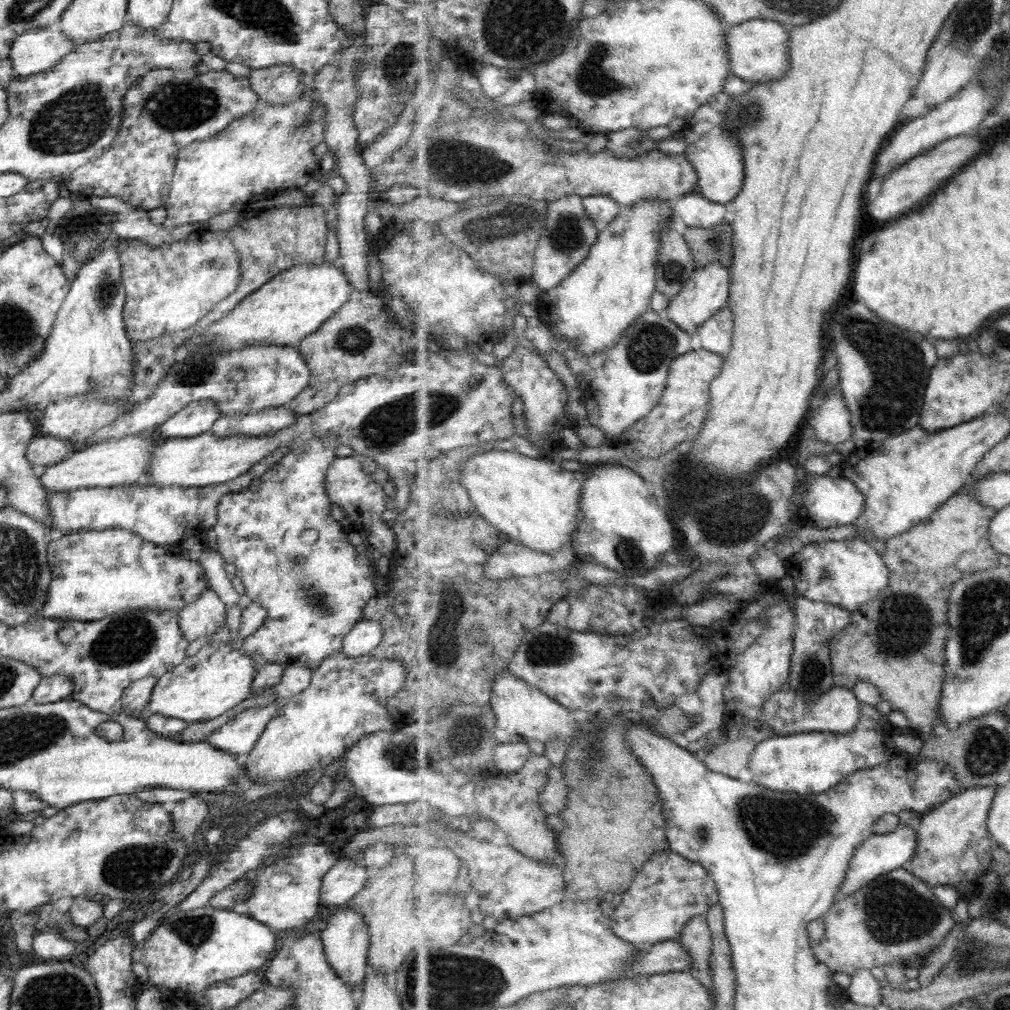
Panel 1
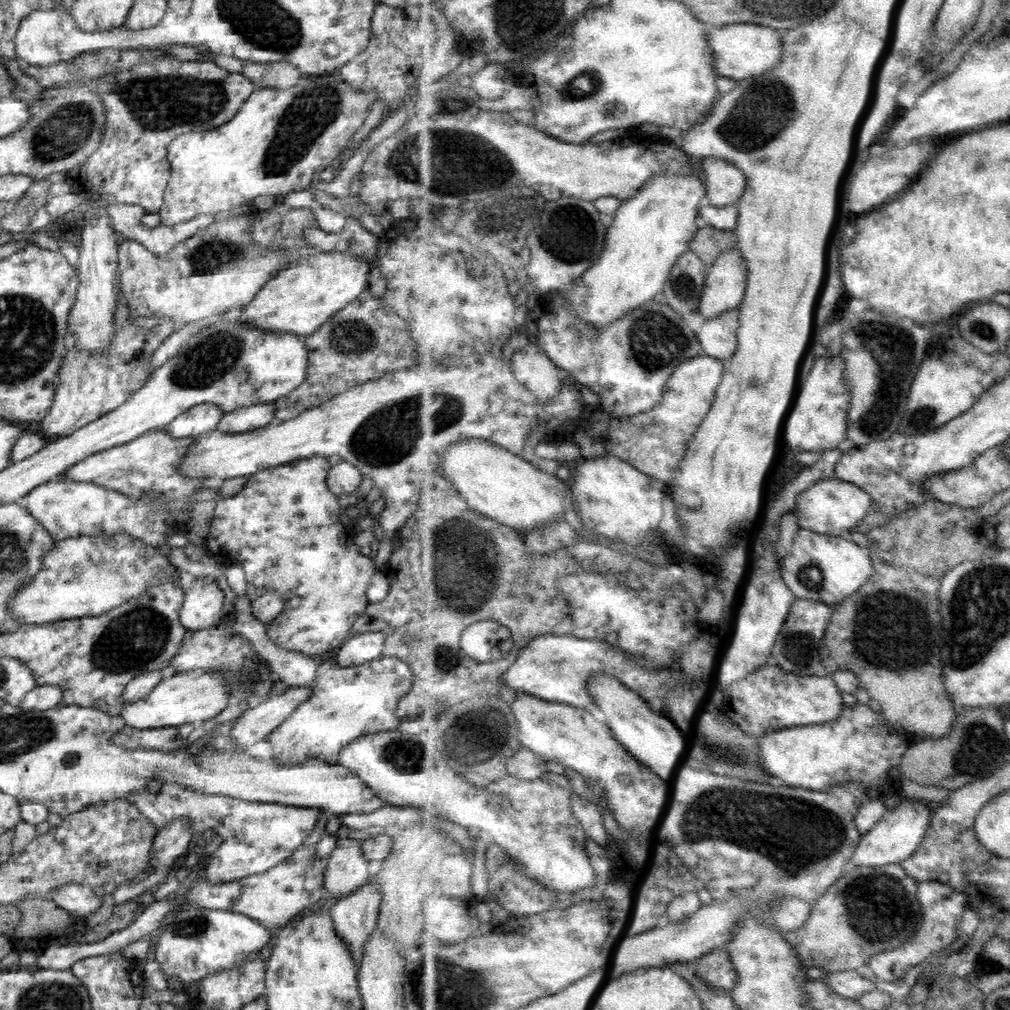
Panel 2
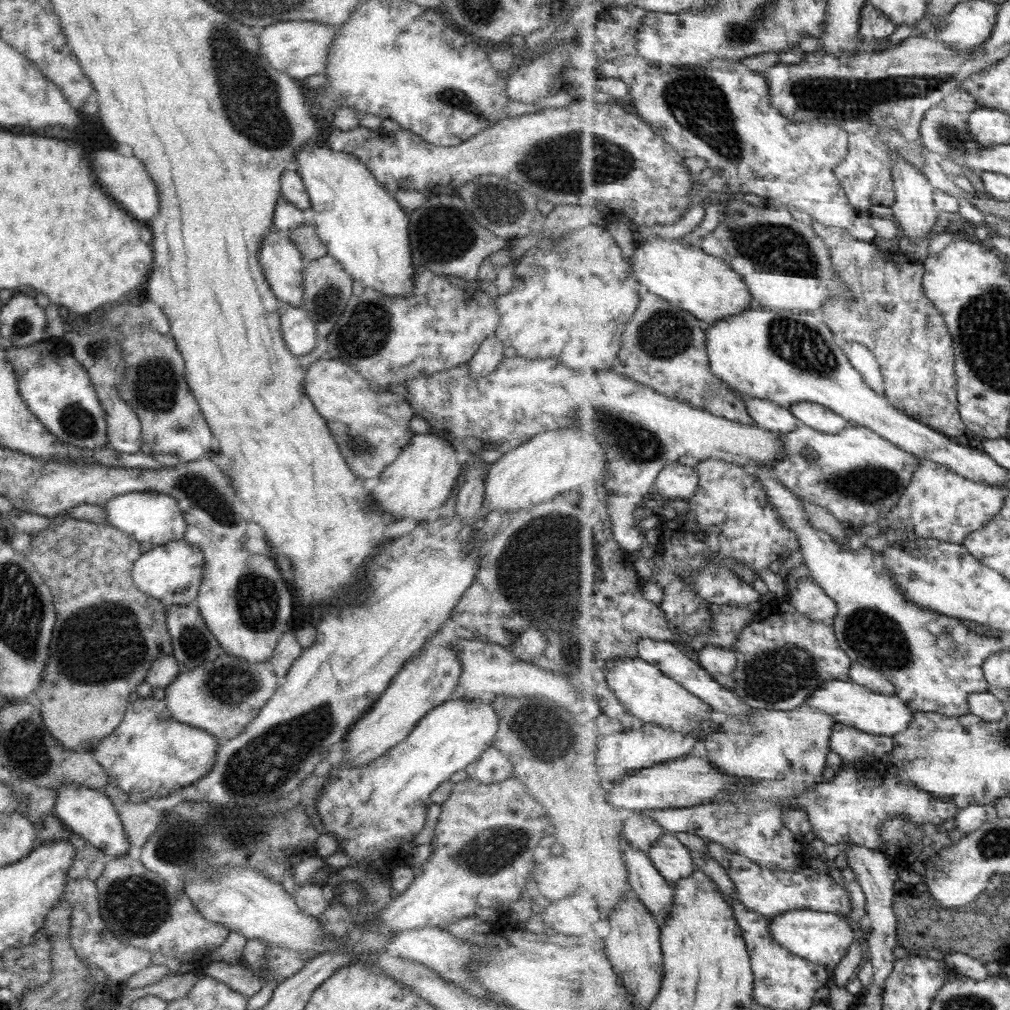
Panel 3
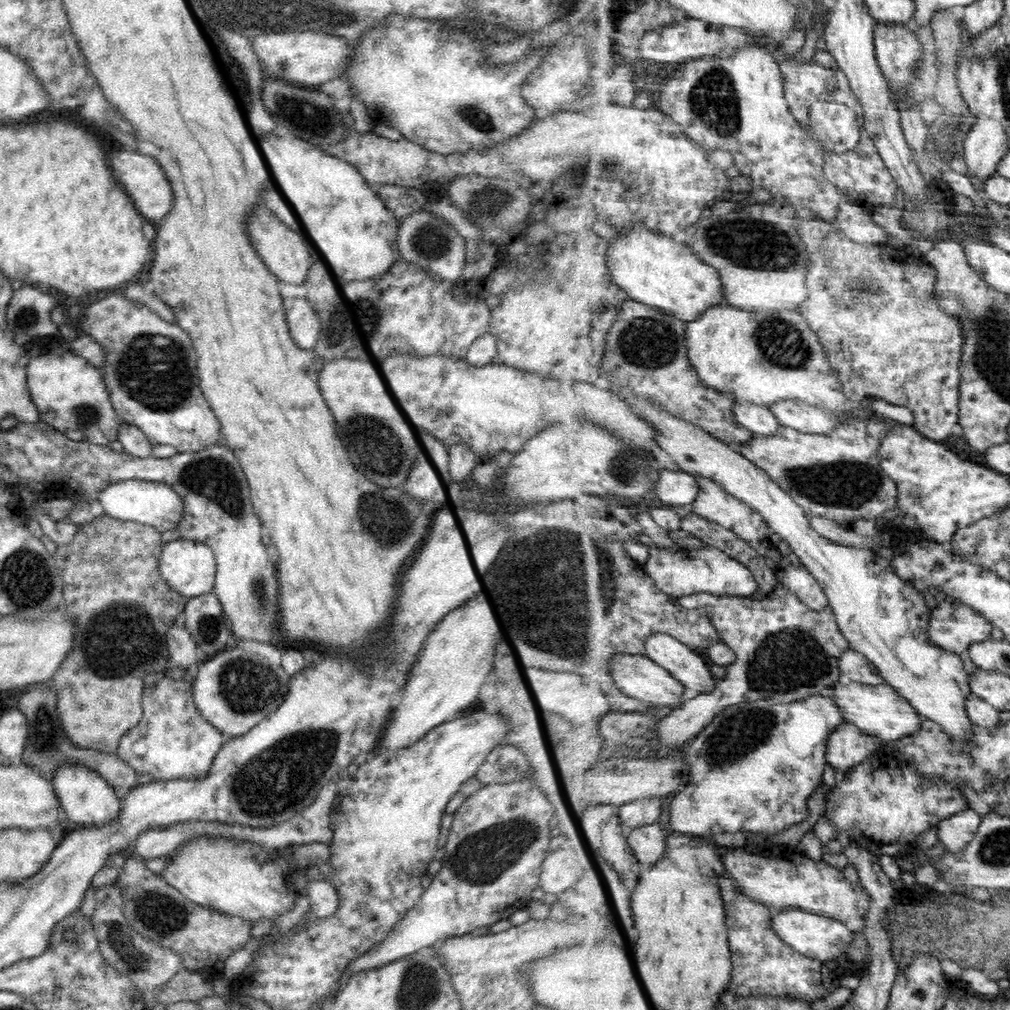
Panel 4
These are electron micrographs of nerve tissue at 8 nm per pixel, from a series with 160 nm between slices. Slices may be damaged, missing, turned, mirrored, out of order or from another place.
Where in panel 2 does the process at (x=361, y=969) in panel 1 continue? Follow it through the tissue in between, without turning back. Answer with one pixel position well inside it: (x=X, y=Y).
(x=353, y=918)

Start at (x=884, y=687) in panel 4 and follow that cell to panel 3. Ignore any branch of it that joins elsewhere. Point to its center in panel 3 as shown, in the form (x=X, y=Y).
(x=851, y=704)

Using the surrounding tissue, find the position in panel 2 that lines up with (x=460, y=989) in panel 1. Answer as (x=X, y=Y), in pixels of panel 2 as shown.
(x=469, y=992)

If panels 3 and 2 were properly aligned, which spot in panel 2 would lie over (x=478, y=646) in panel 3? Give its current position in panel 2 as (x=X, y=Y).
(x=541, y=649)

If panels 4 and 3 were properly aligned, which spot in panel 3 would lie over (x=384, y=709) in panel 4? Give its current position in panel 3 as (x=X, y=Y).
(x=378, y=698)

